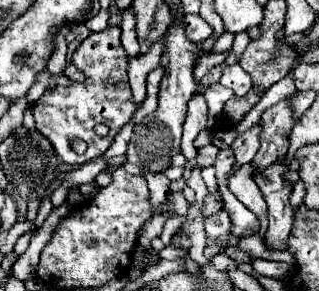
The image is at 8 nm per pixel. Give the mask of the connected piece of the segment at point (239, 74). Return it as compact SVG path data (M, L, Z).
M240 65L224 67L220 83L226 85L226 87L230 87L234 91L234 95L238 95L238 97L246 95L252 89L252 79L250 79L250 75L246 71L242 71Z

